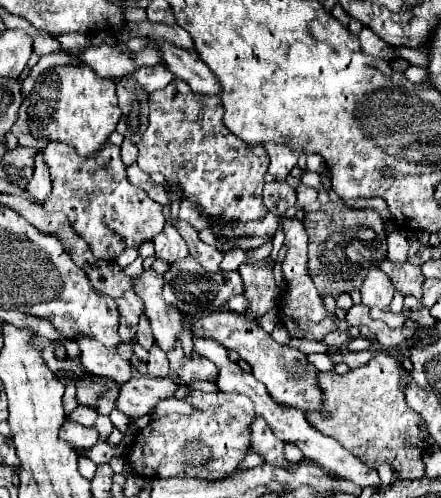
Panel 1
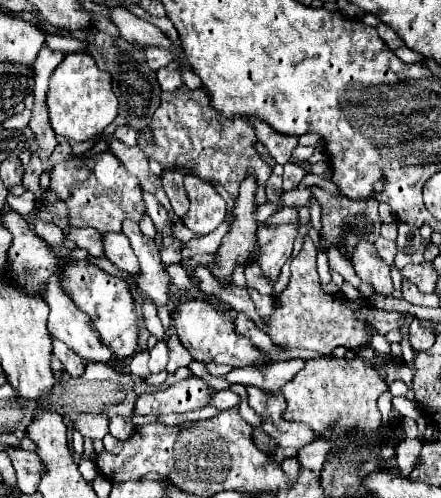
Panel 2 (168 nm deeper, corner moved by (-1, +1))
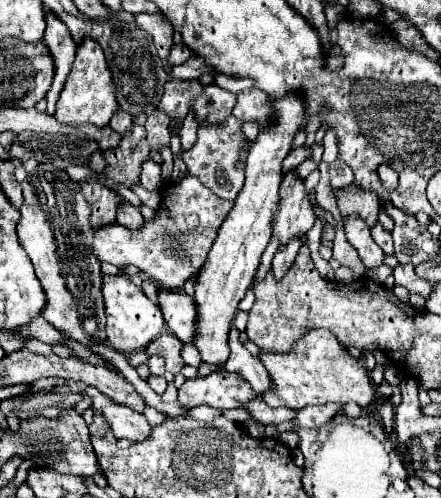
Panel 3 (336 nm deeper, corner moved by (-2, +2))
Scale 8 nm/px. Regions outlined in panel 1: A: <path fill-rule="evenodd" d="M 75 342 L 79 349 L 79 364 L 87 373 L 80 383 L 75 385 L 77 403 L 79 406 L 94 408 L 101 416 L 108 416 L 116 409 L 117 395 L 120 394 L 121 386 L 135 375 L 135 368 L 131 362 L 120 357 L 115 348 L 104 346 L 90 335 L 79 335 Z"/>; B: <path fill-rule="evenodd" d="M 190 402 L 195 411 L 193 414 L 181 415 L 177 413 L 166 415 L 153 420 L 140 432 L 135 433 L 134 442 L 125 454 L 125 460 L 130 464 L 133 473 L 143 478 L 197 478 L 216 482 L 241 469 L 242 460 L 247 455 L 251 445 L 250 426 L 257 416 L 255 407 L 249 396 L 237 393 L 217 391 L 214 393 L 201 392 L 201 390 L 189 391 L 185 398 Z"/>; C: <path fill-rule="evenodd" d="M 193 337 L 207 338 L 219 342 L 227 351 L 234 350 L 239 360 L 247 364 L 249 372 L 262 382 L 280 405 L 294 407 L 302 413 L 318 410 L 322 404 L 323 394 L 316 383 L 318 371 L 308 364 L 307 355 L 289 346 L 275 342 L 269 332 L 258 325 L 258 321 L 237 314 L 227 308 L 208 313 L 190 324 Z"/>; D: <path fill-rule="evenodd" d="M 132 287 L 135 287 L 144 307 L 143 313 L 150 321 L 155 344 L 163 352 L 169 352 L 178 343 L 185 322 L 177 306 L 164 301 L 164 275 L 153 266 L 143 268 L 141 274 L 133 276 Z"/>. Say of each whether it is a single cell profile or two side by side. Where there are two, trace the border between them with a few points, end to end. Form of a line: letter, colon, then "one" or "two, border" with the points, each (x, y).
A: two, border (87, 375), (92, 374), (123, 384)
B: one
C: one
D: one

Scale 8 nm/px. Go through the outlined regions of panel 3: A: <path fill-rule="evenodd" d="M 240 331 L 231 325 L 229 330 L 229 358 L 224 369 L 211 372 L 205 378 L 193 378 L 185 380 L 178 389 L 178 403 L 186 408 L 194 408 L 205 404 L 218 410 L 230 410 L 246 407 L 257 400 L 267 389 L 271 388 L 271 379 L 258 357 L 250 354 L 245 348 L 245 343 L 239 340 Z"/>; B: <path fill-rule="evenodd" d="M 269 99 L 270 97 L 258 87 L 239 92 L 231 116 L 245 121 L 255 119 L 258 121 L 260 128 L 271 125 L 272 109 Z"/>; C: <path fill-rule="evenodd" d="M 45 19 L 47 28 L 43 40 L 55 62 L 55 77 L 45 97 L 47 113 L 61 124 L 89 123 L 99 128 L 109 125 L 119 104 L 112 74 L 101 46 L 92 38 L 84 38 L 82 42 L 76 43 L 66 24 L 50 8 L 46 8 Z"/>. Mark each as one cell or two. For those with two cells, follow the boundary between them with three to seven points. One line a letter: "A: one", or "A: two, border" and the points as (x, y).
A: two, border (224, 369), (234, 372), (245, 379), (259, 396)
B: one
C: two, border (77, 43), (72, 63), (58, 94), (53, 115)

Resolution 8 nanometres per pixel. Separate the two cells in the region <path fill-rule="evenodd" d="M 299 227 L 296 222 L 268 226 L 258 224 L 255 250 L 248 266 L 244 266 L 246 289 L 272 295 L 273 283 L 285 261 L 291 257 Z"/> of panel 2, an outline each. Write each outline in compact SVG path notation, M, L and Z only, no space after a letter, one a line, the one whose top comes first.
M298 223L279 225L258 224L254 253L249 264L261 269L267 283L274 283L281 273L285 261L292 254Z
M248 264L248 266L244 266L244 274L246 277L246 289L256 290L261 295L272 295L274 284L267 283L266 277L262 276L260 268Z

